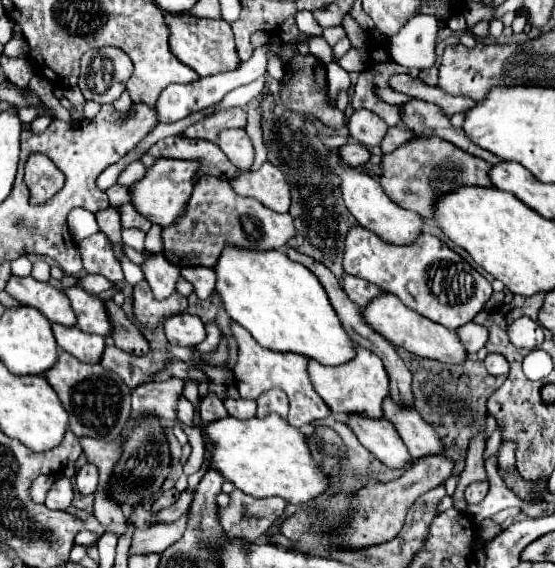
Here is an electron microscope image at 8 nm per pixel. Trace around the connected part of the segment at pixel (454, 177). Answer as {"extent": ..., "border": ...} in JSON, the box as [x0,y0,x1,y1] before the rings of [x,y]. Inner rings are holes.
{"extent":[380,137,492,217],"border":[[[414,137],[408,143],[404,143],[404,147],[398,147],[392,153],[382,155],[382,169],[384,175],[380,177],[380,185],[382,189],[388,193],[388,197],[404,207],[410,209],[422,217],[432,217],[434,215],[434,205],[436,199],[440,199],[440,195],[448,193],[448,191],[456,191],[456,187],[492,187],[490,179],[488,179],[488,171],[492,169],[490,163],[486,163],[484,159],[472,157],[466,151],[458,149],[456,145],[448,143],[448,141],[440,141],[436,137]]]}

